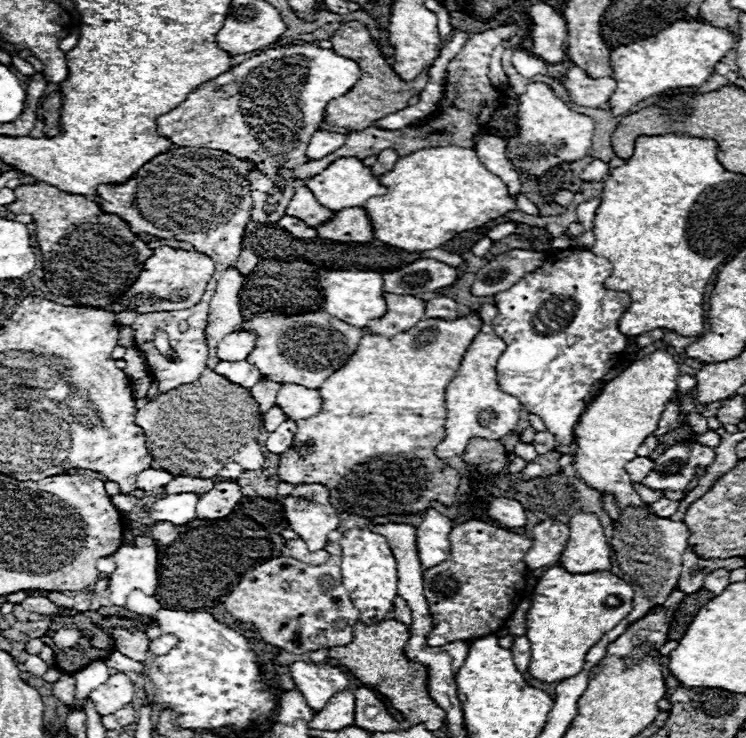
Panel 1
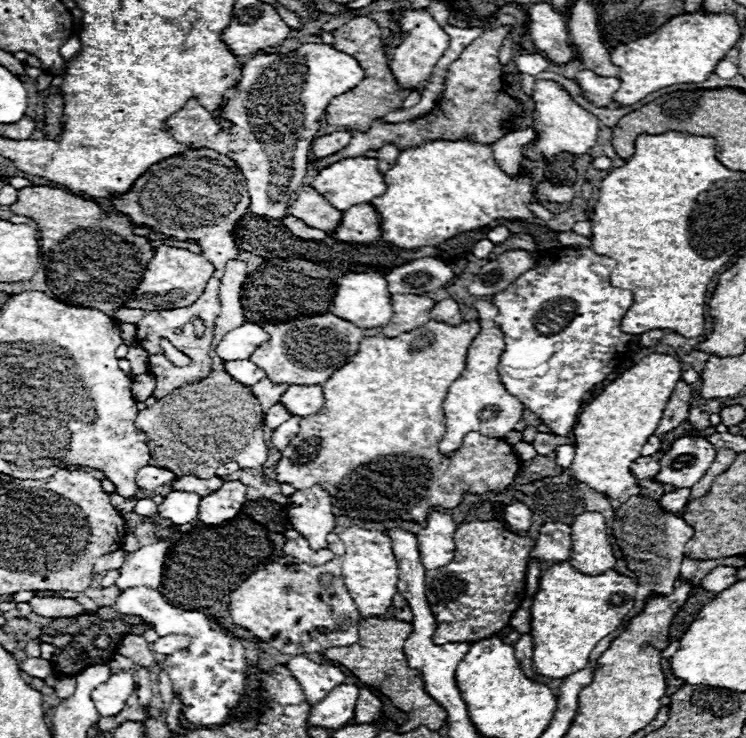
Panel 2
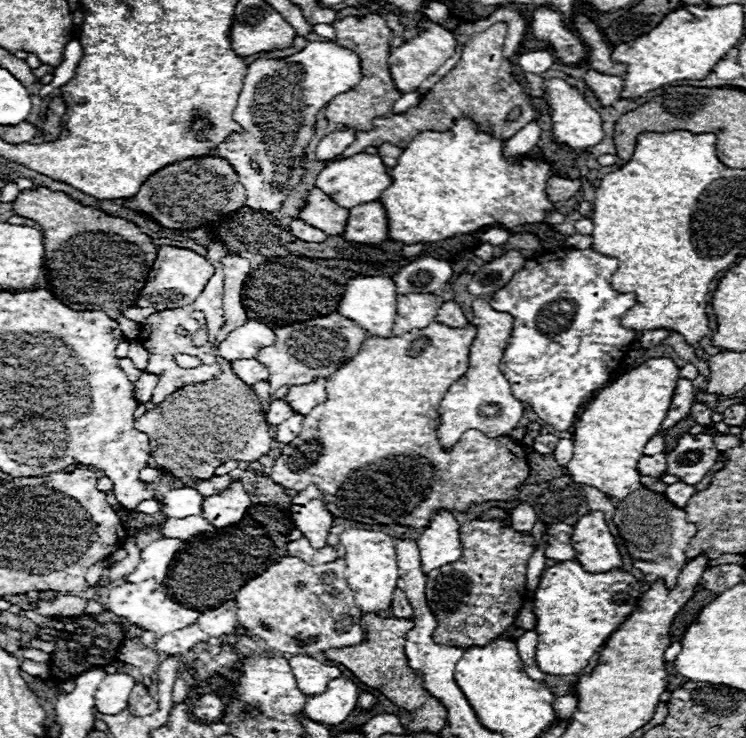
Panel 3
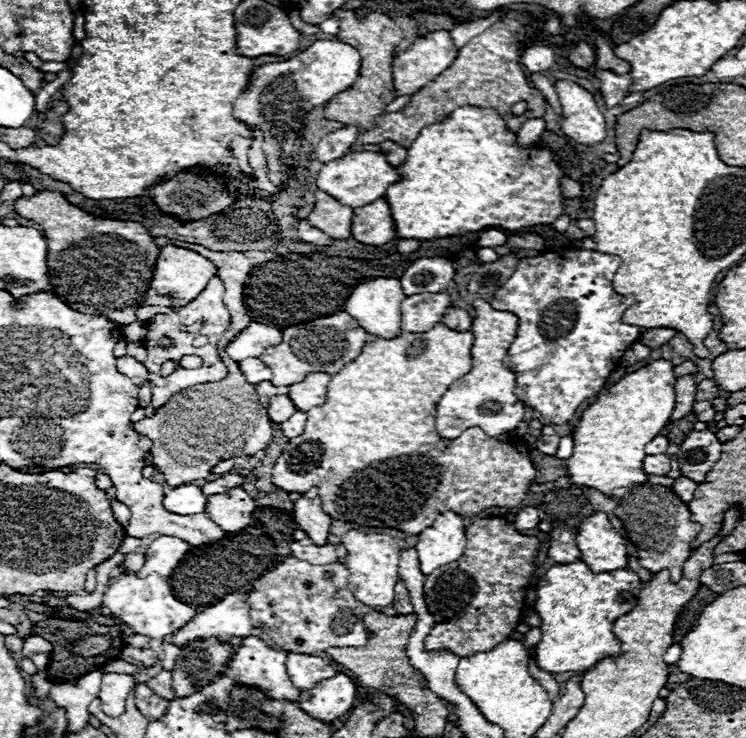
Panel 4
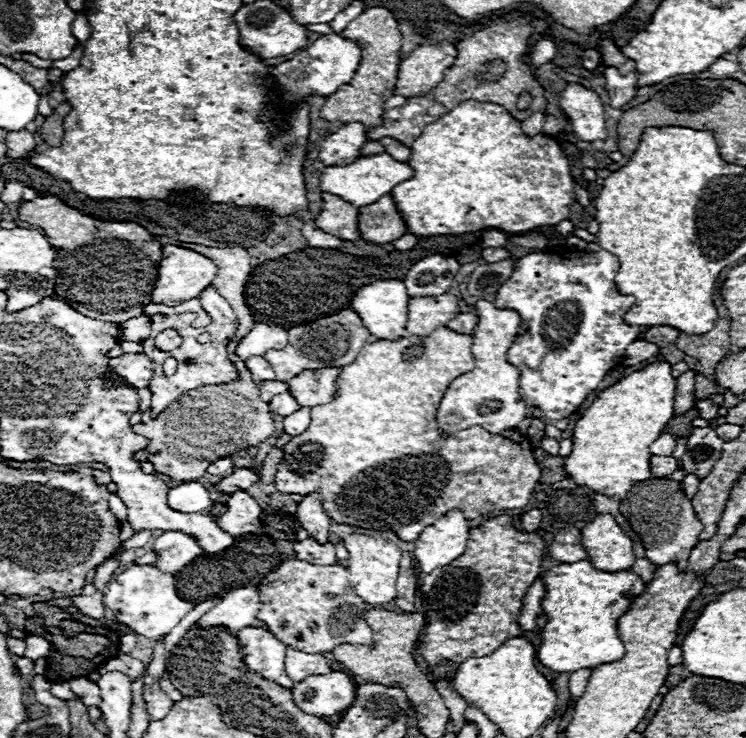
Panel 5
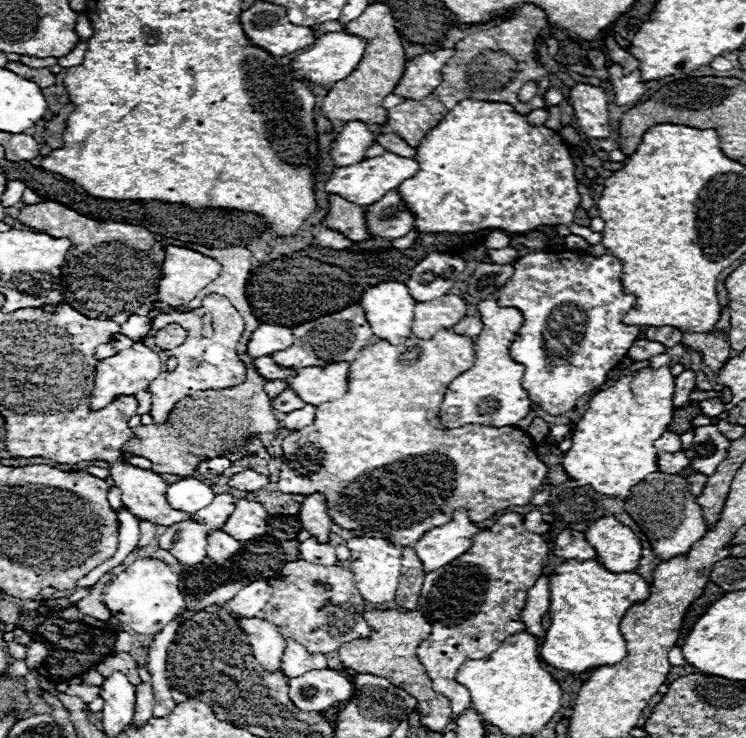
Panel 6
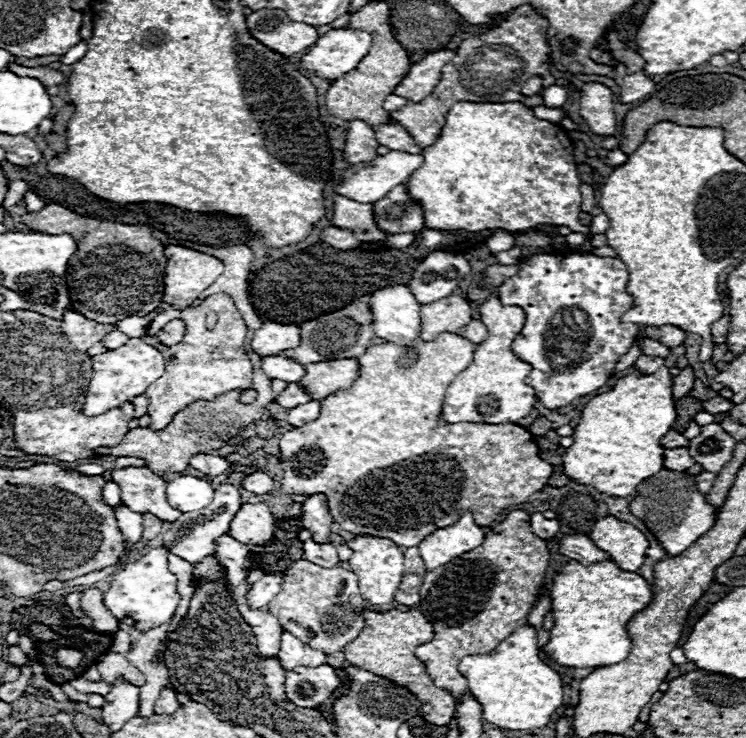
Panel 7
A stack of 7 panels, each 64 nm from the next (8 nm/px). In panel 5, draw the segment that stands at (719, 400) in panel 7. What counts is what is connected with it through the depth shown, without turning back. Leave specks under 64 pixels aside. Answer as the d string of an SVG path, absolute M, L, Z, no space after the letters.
M700 400L700 402L696 402L696 408L700 412L700 418L704 418L704 420L716 418L718 416L718 410L720 410L720 406L714 404L712 400Z

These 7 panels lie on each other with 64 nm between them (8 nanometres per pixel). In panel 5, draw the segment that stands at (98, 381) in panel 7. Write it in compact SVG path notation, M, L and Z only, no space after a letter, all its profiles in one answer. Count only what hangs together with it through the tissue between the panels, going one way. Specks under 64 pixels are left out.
M122 354L110 360L110 368L138 390L146 388L154 374L154 366L146 354Z

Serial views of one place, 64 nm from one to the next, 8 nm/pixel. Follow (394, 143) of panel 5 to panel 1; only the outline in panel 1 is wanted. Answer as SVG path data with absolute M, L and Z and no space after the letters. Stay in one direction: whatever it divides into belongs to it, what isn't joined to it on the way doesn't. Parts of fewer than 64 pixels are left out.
M384 150L384 152L378 154L376 164L372 166L372 174L374 176L382 176L384 172L390 172L396 162L398 162L398 154L394 150Z

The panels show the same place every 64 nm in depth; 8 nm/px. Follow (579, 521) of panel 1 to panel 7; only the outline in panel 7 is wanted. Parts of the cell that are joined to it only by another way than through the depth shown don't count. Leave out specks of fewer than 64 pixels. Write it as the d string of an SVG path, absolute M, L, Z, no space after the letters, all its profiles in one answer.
M606 516L594 524L588 536L600 550L610 554L610 560L616 562L622 570L638 572L638 568L644 564L648 540L628 522Z

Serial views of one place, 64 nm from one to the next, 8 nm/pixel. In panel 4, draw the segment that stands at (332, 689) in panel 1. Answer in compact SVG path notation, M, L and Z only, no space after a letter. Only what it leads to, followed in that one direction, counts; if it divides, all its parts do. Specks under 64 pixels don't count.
M288 654L288 674L292 676L292 682L300 690L312 690L320 680L326 680L336 674L336 670L328 664L324 664L322 658L310 656L310 654Z

